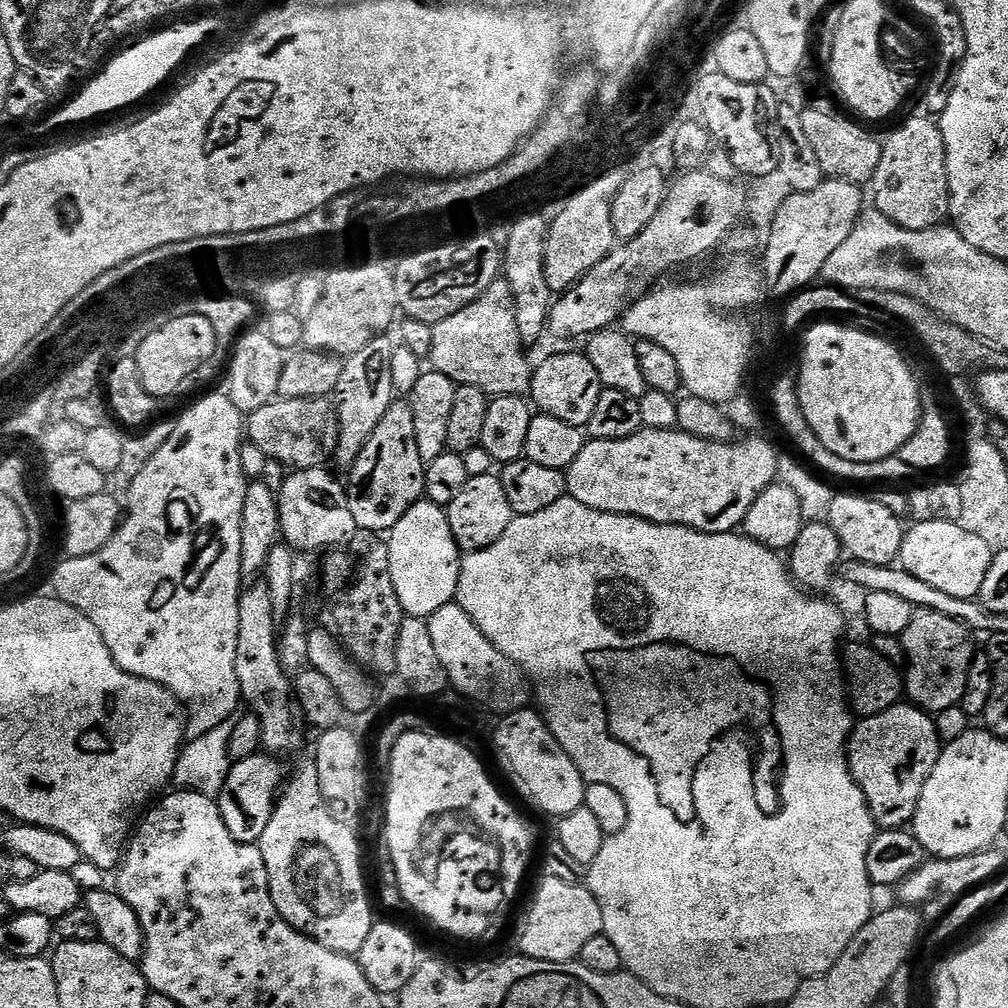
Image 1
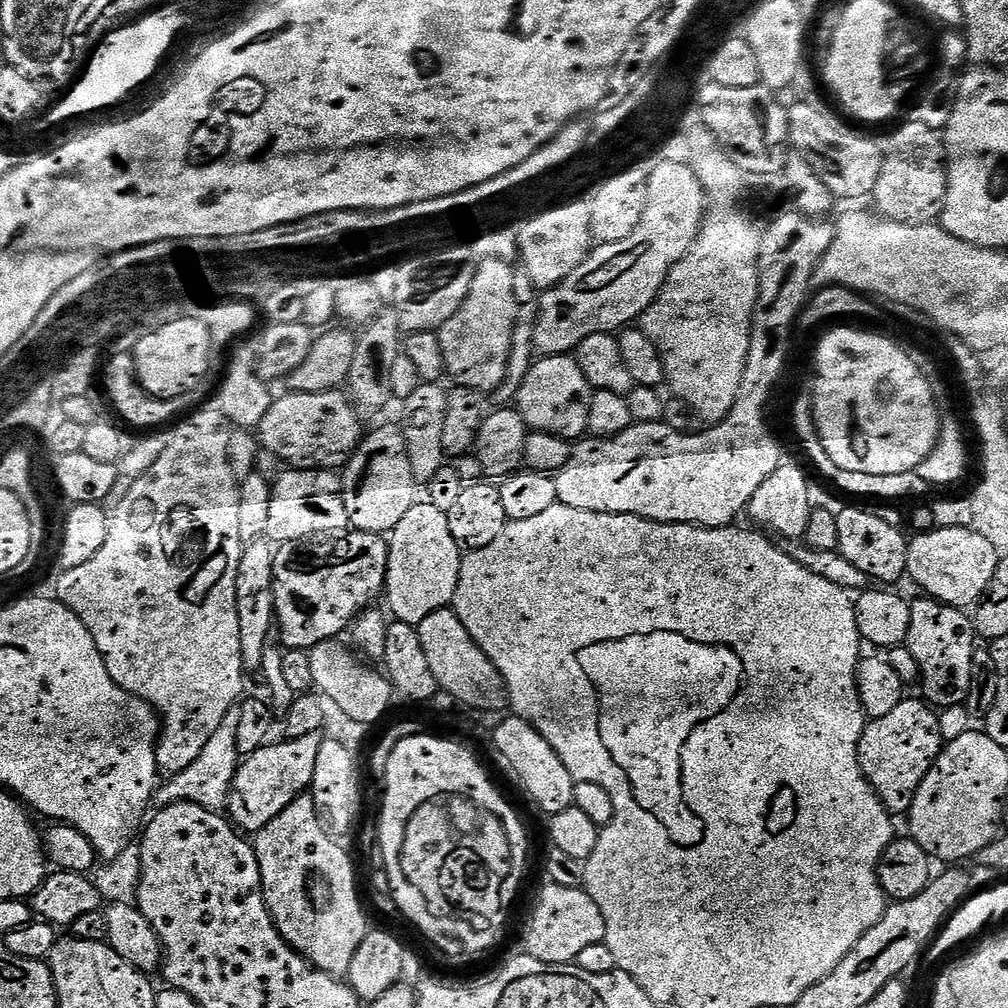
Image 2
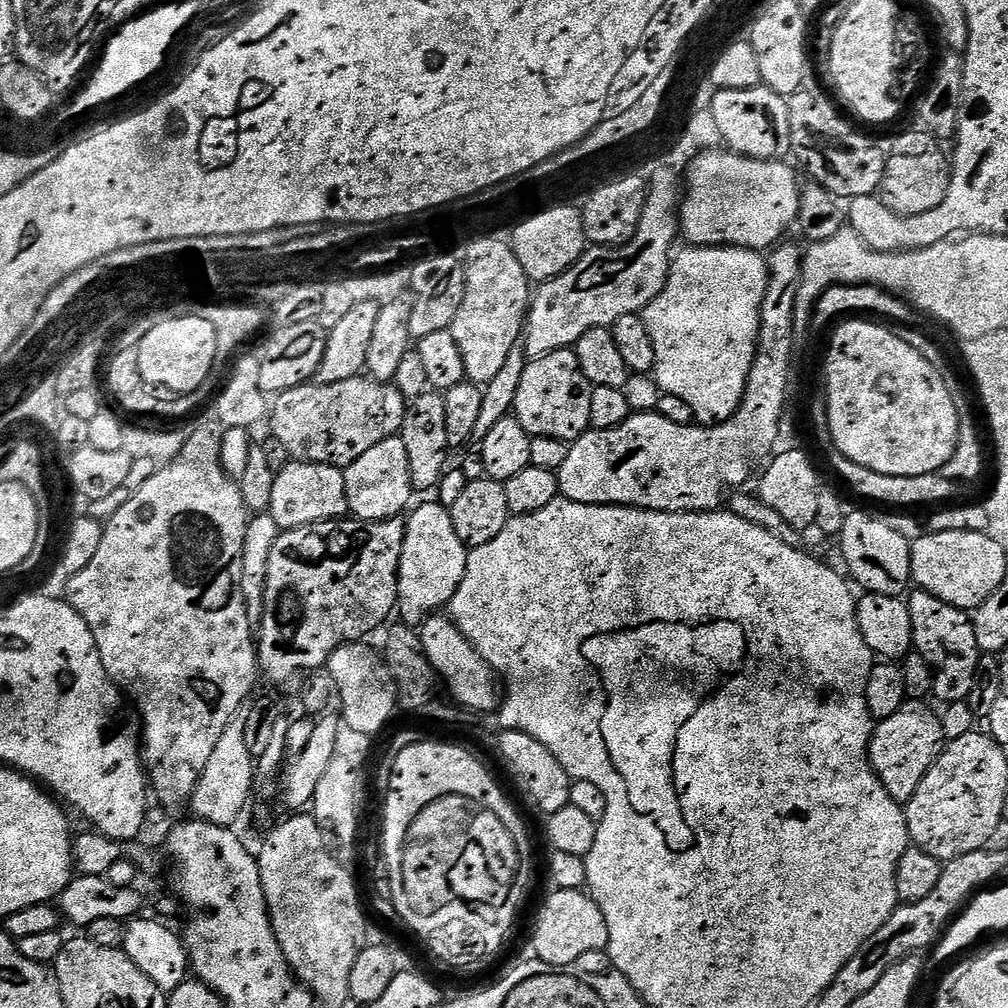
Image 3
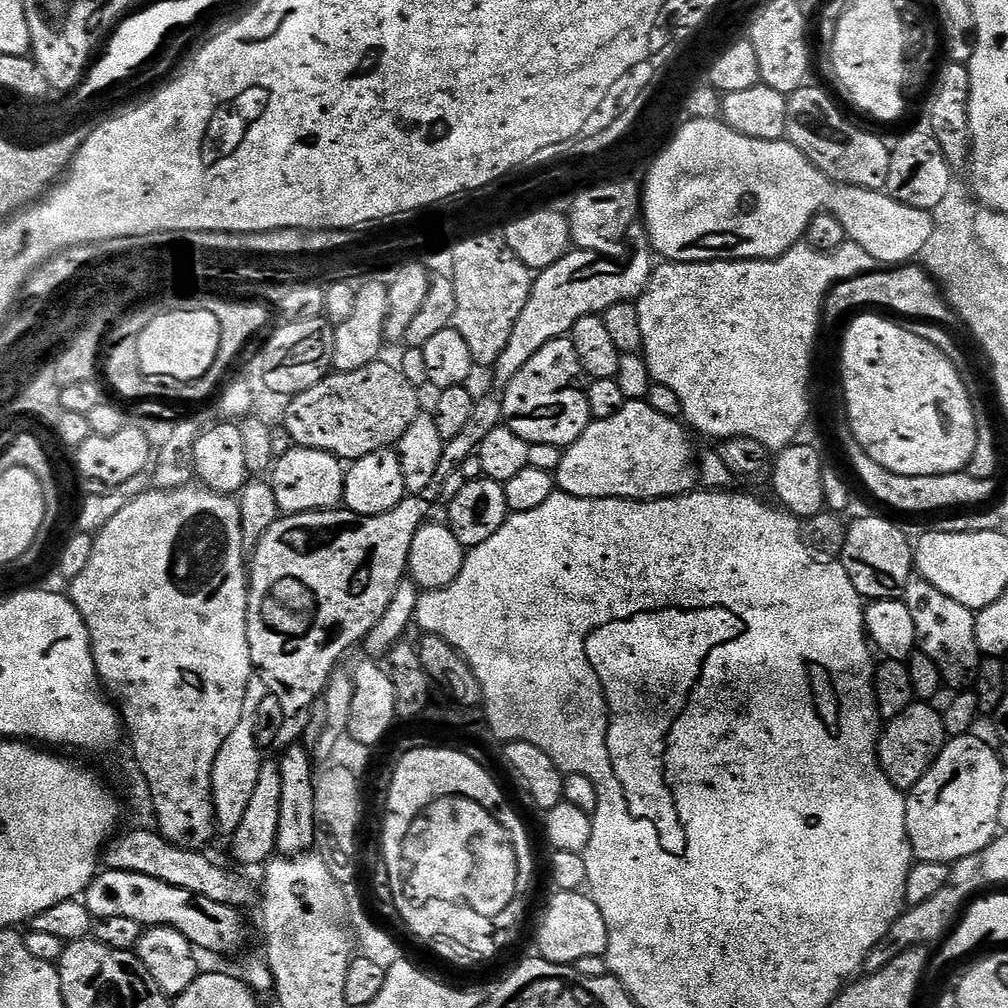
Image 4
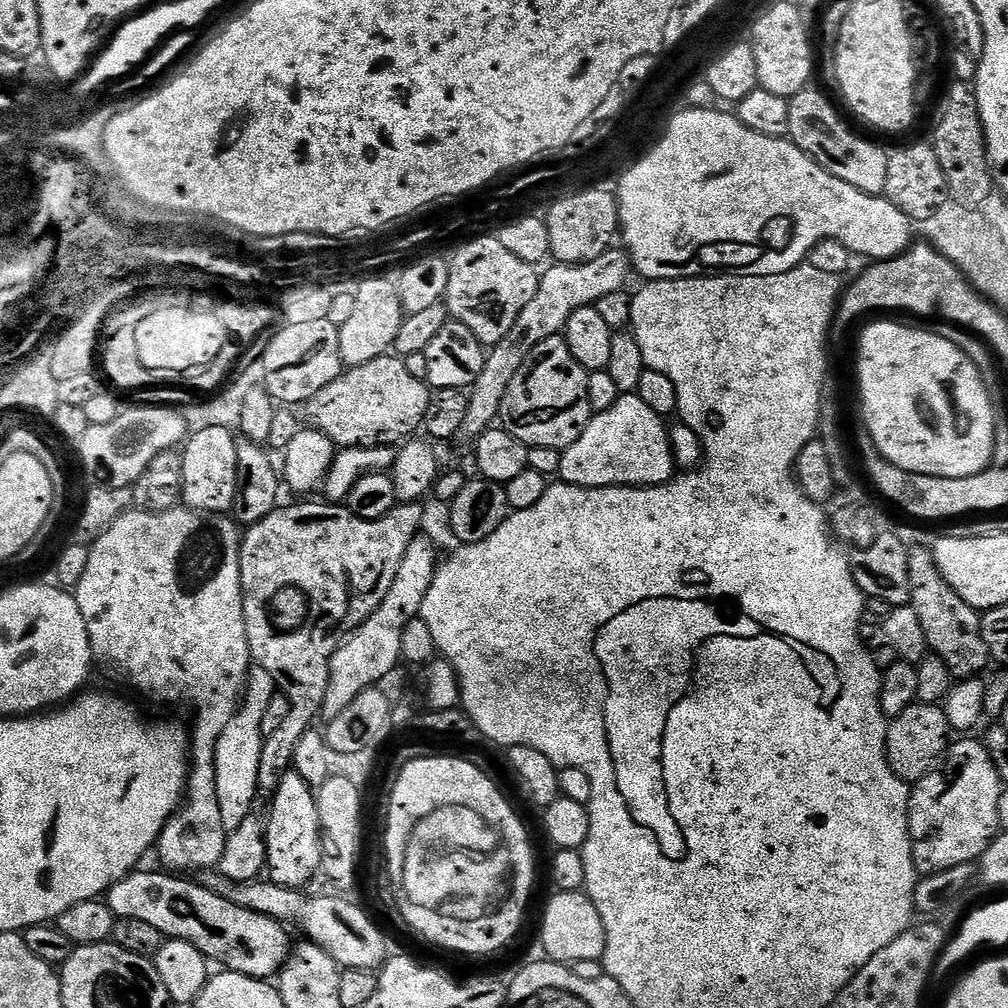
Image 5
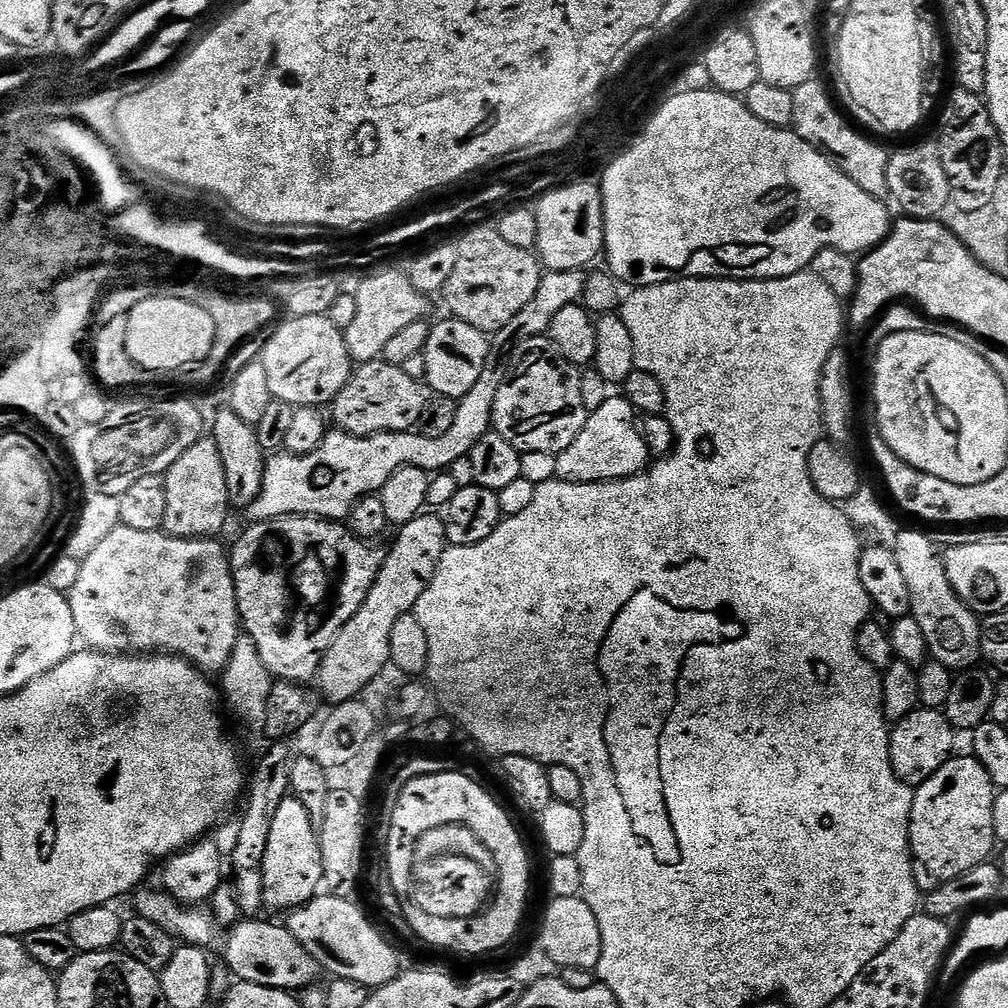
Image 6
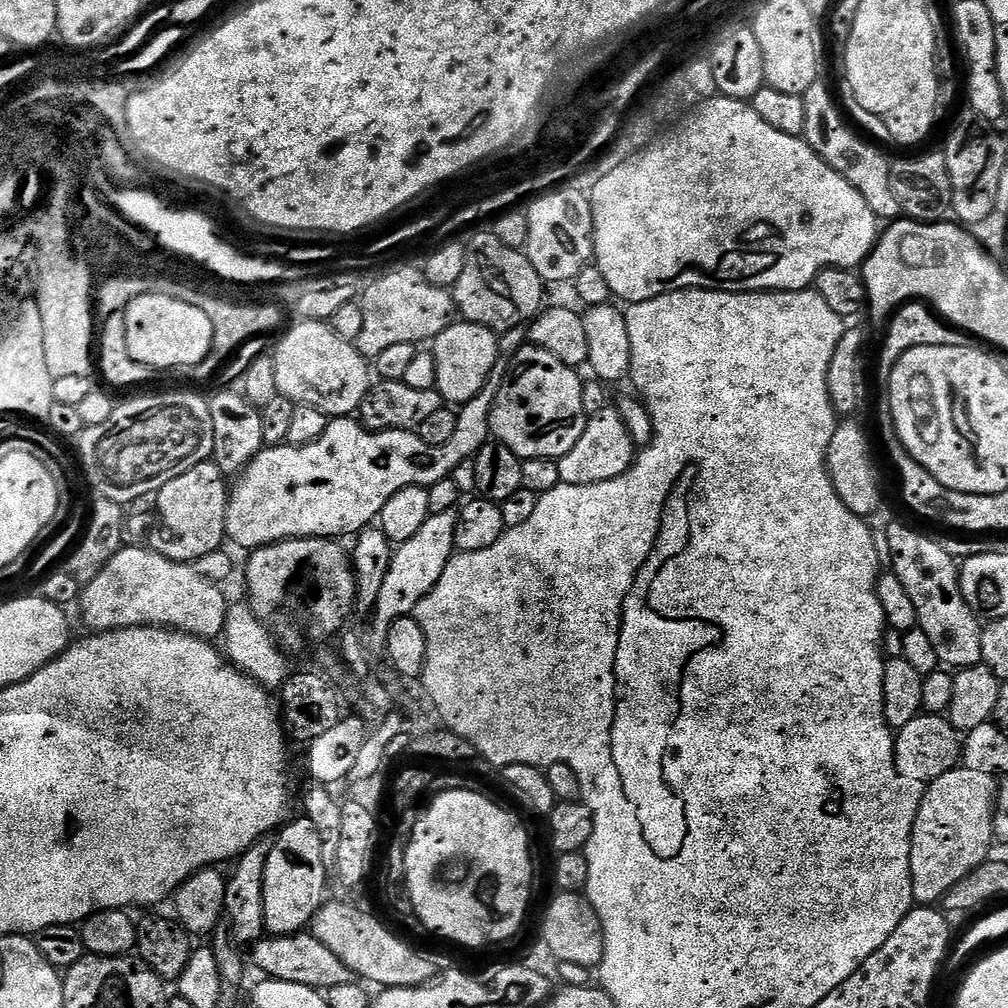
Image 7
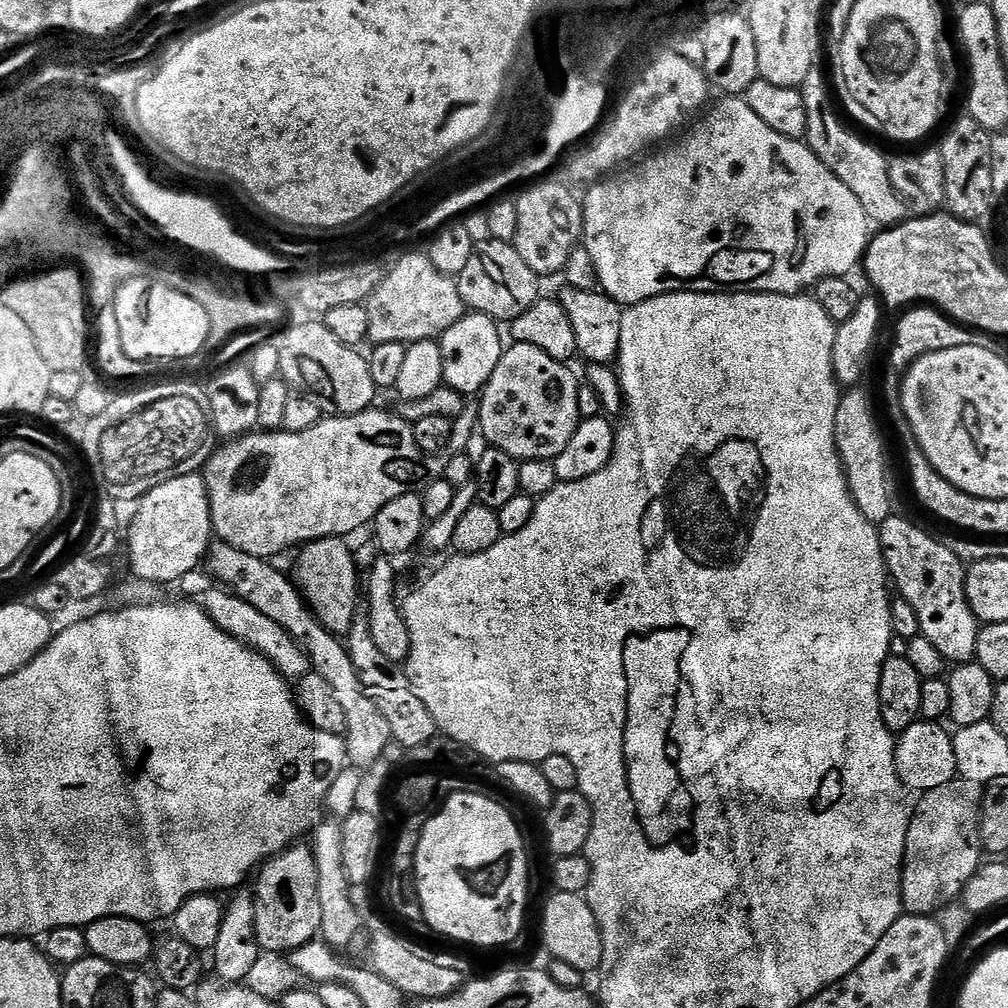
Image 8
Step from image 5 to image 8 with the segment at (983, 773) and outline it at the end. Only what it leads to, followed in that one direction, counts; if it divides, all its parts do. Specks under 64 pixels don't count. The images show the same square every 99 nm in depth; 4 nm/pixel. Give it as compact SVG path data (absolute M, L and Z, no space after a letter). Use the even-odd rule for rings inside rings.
M952 779L944 786L923 793L912 813L910 830L906 834L904 851L904 877L902 878L902 902L904 912L910 916L932 916L951 900L961 899L970 878L982 866L982 845L980 842L980 813L985 789L979 780Z

